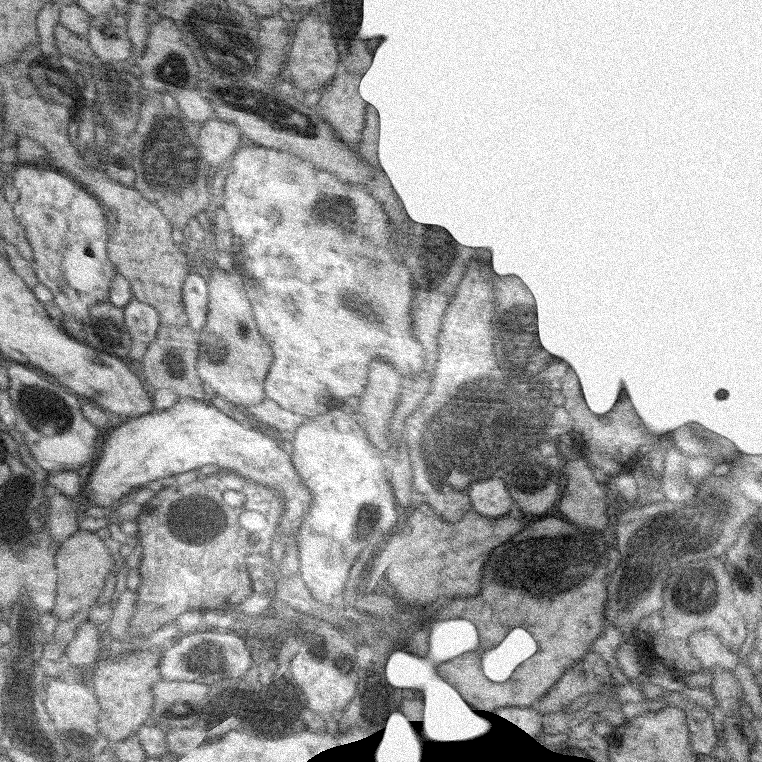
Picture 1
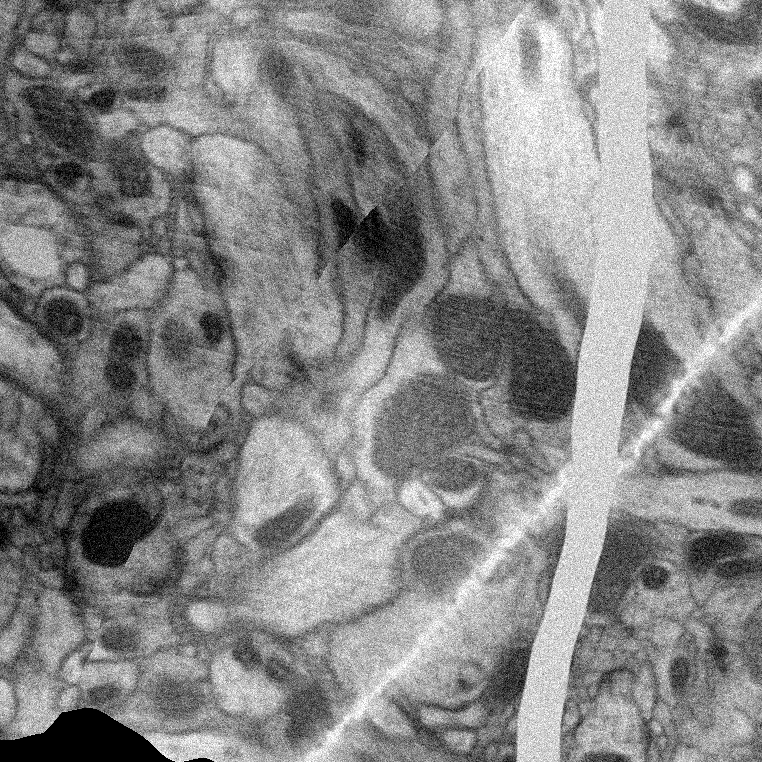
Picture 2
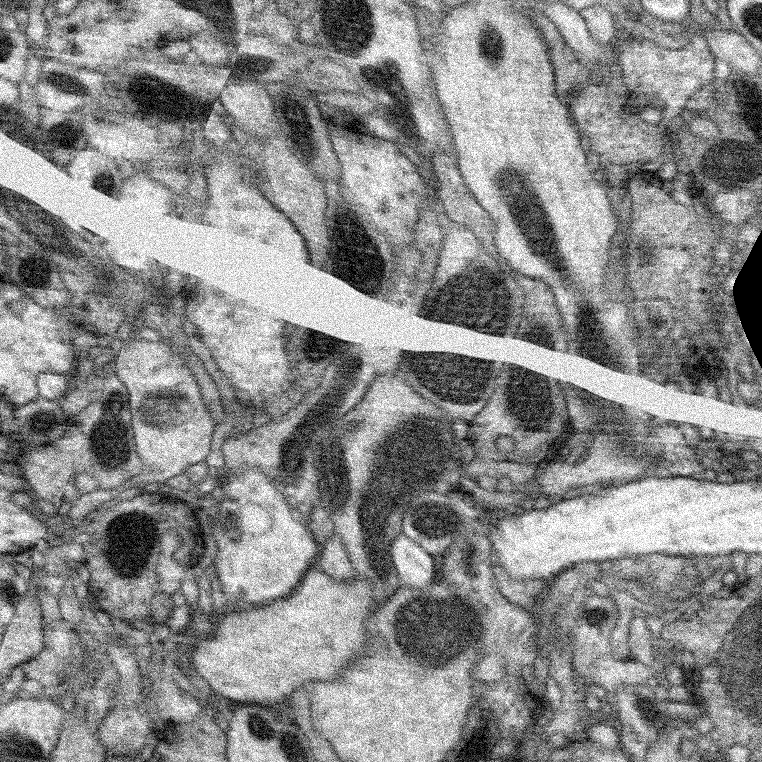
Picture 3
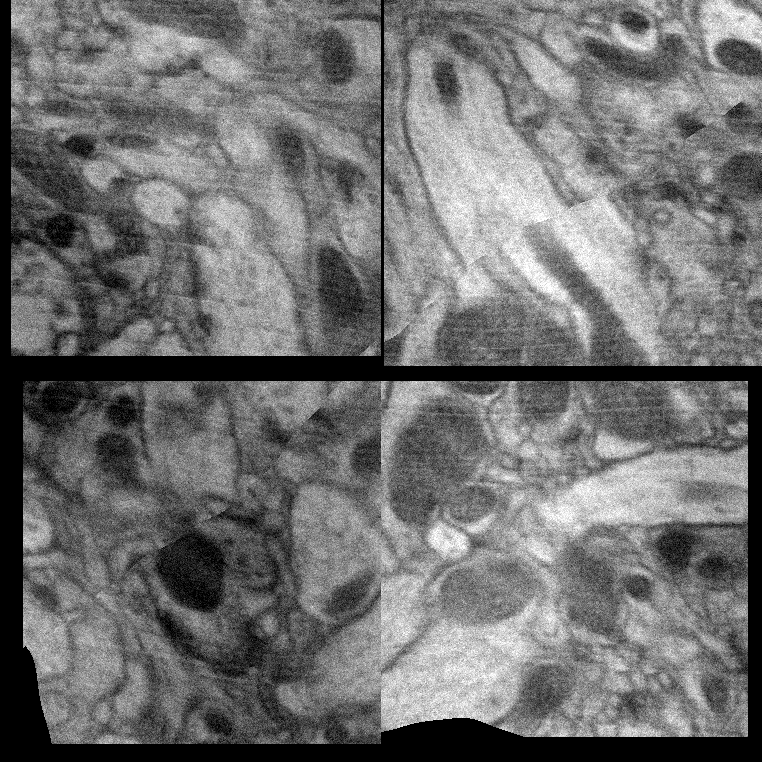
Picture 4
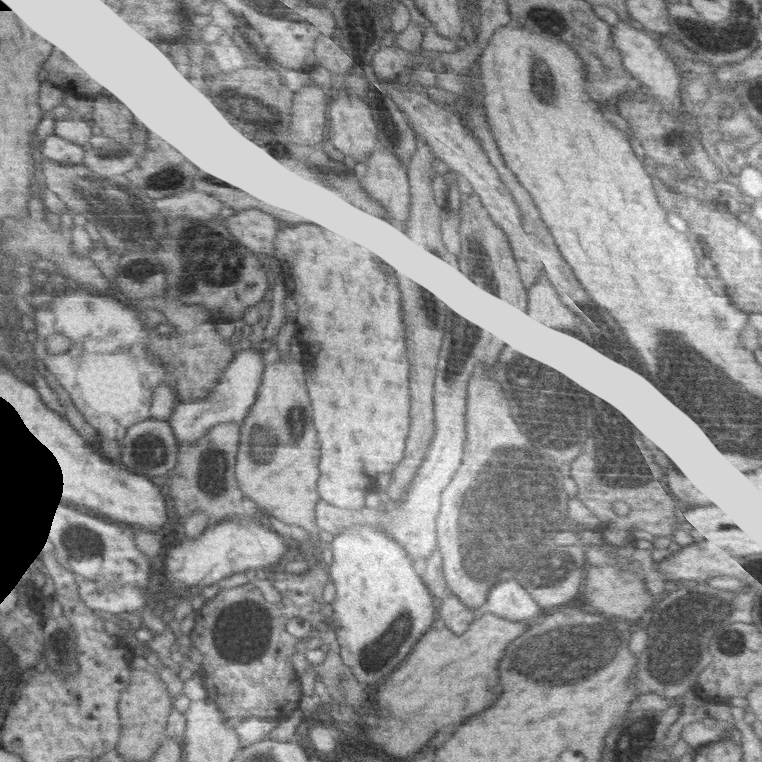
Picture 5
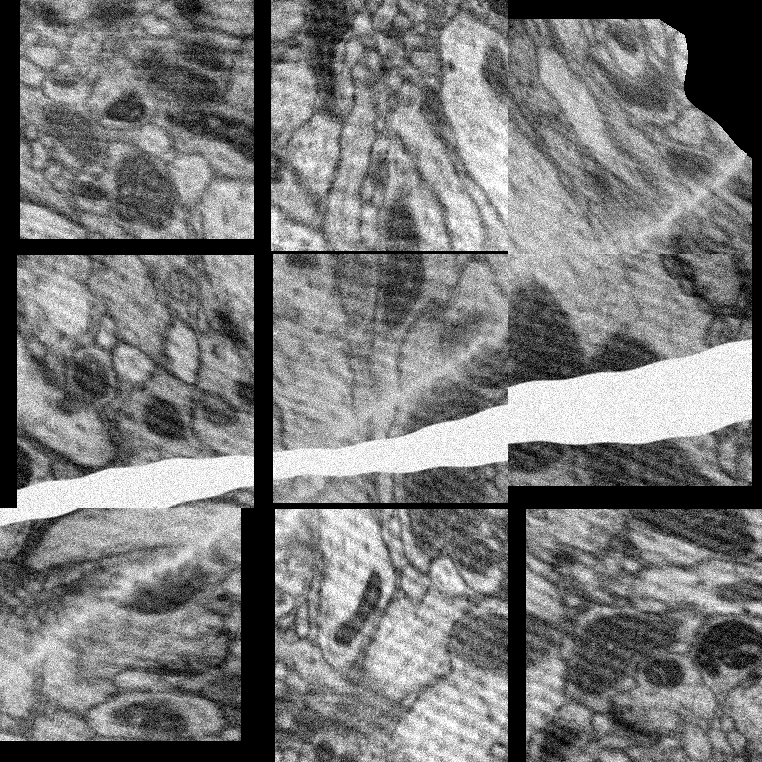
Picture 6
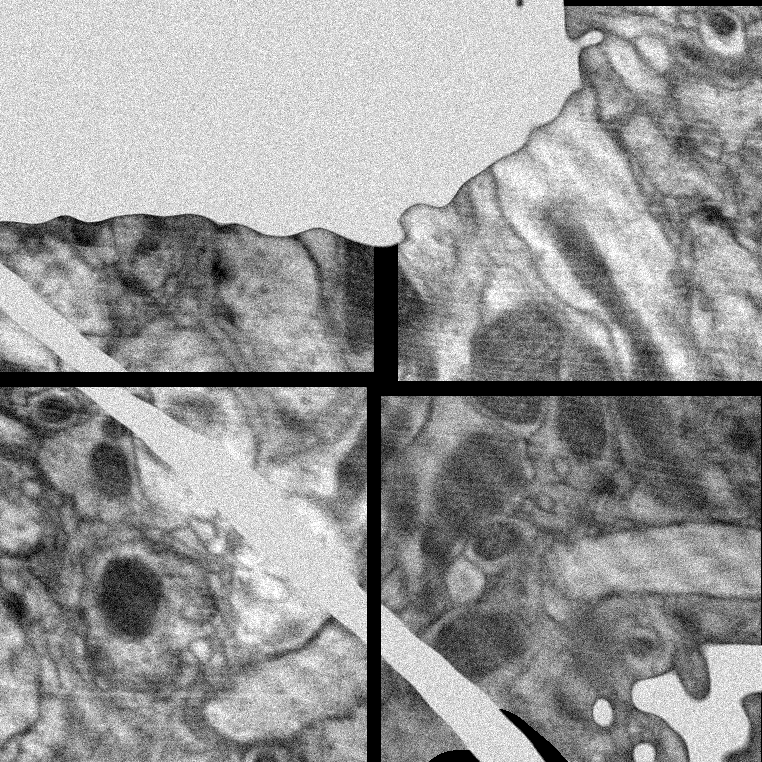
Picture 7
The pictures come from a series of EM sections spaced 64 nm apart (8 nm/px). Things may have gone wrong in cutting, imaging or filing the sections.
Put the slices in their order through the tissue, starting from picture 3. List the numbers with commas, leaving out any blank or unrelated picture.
3, 7, 4, 2, 5, 6, 1

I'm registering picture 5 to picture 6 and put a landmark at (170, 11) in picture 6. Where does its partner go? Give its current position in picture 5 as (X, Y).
(237, 39)

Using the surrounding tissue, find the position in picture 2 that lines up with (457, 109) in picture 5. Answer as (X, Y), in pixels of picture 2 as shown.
(415, 101)

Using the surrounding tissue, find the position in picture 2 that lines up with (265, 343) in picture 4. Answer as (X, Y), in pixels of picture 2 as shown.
(284, 296)

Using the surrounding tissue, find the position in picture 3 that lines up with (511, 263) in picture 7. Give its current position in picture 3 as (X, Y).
(470, 228)

